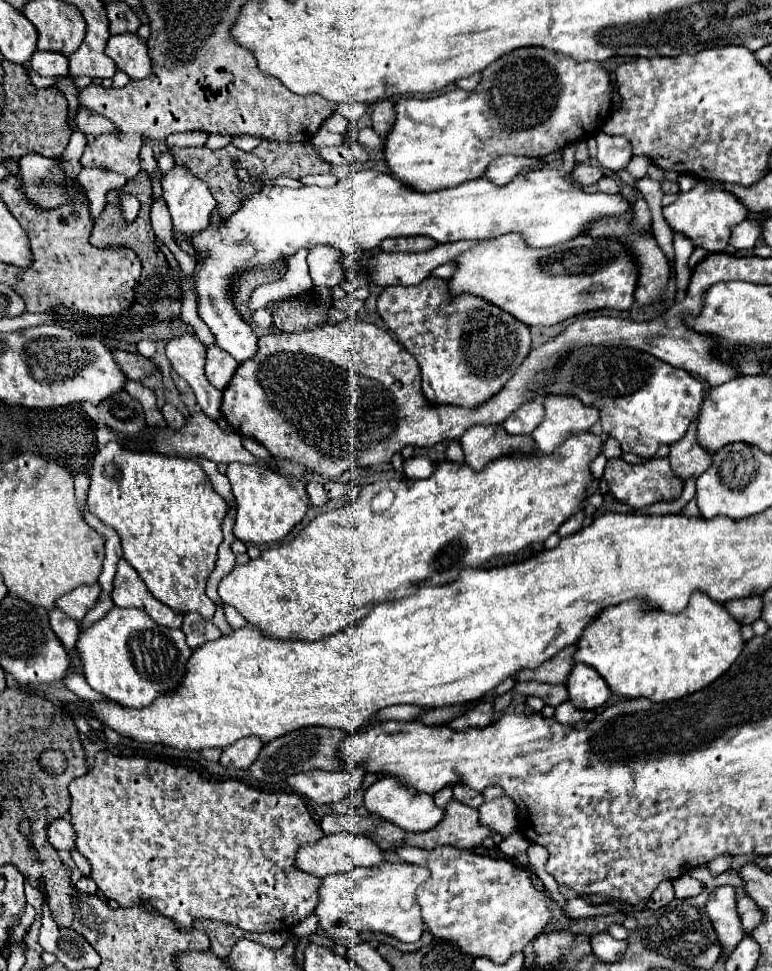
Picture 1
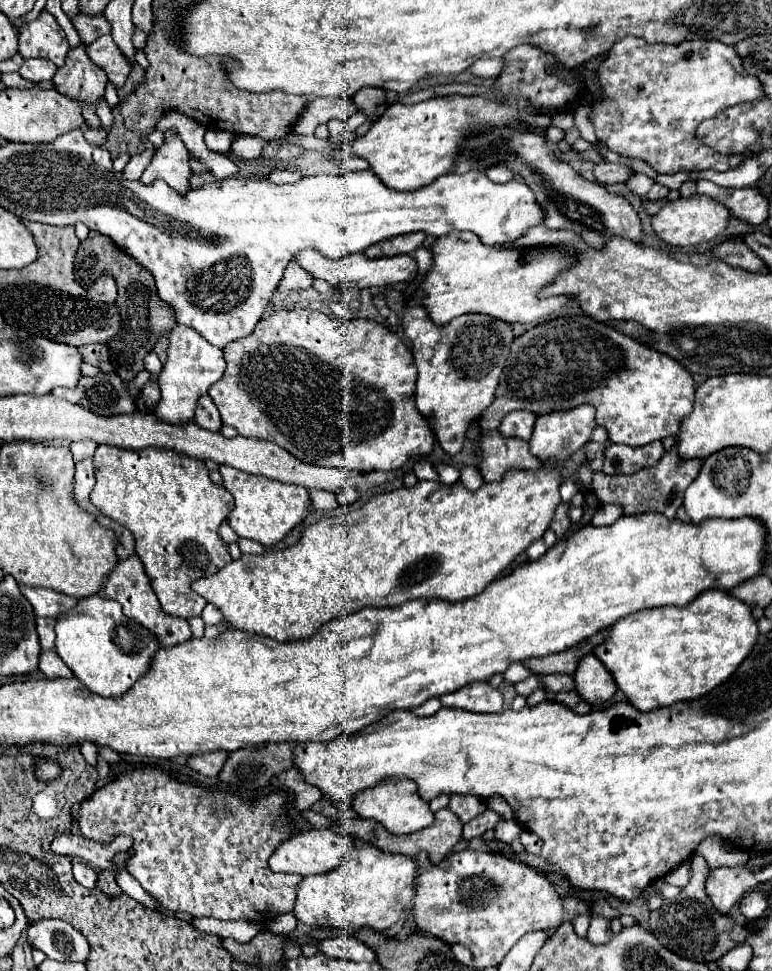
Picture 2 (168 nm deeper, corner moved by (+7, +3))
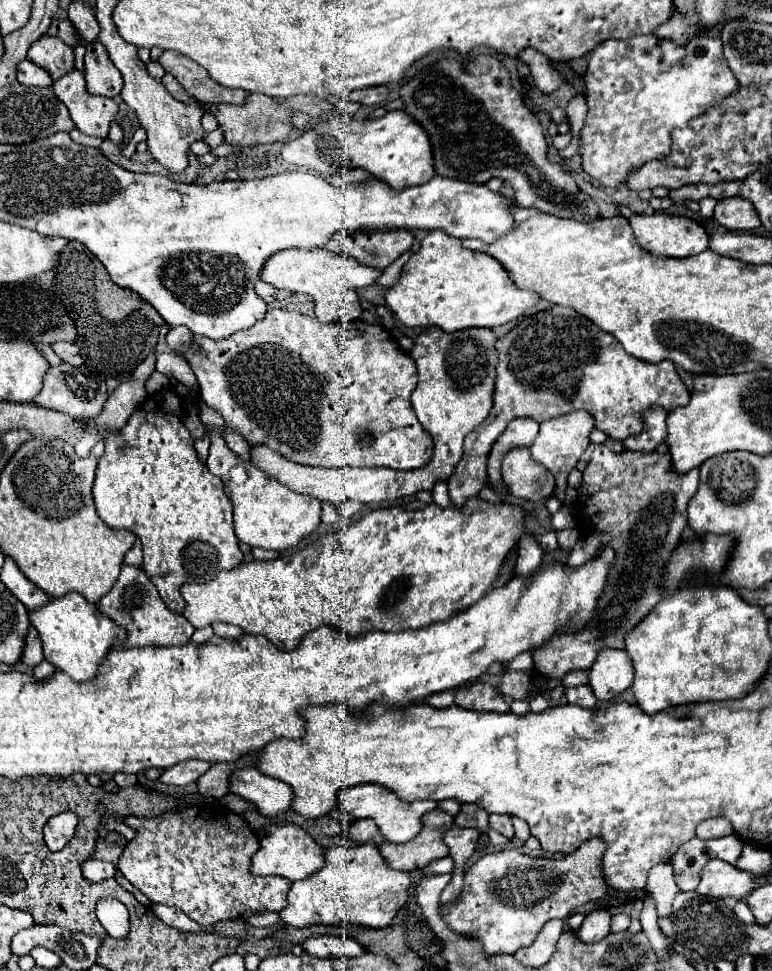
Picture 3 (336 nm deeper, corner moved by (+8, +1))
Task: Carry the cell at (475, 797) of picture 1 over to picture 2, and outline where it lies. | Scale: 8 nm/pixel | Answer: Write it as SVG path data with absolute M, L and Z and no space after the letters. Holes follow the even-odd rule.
M451 795L449 809L453 809L453 813L463 823L467 823L475 815L479 815L483 809L487 809L487 805L483 805L481 797L477 797L477 795Z

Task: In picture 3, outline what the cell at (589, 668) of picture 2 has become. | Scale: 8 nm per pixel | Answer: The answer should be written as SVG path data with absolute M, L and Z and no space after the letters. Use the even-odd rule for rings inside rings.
M604 649L590 669L590 687L604 701L626 691L634 681L632 661L622 649Z

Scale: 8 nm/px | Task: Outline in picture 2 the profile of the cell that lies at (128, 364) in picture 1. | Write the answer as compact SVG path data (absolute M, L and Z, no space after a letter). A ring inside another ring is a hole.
M85 345L85 347L79 347L81 349L81 353L83 353L83 359L87 361L87 363L91 363L91 365L97 365L99 369L103 369L105 373L113 373L115 371L115 367L113 367L113 363L111 363L111 351L109 351L109 347L105 347L105 345Z

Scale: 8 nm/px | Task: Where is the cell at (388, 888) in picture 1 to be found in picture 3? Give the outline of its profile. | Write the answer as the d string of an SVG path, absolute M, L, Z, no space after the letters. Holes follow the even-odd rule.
M374 843L326 849L326 863L314 875L294 881L288 891L288 905L280 911L284 923L292 927L308 925L361 925L388 927L398 909L406 903L412 887L410 875L386 865Z

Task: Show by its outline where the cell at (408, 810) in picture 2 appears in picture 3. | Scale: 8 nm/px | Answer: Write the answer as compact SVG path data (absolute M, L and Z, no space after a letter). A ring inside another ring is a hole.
M364 783L364 785L354 785L348 789L342 789L338 793L338 808L346 811L356 819L374 819L378 829L382 831L382 835L392 841L392 843L406 843L410 839L414 839L420 829L422 829L422 815L436 809L438 803L436 801L414 801L414 803L404 803L400 801L396 795L392 795L392 791L388 791L382 785L372 785L372 783Z

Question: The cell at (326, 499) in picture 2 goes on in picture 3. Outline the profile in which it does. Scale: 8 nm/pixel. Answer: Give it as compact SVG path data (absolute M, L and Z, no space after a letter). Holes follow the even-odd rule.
M322 503L322 521L324 523L330 523L330 525L336 525L340 523L340 511L334 507L334 505L328 505L328 503Z

